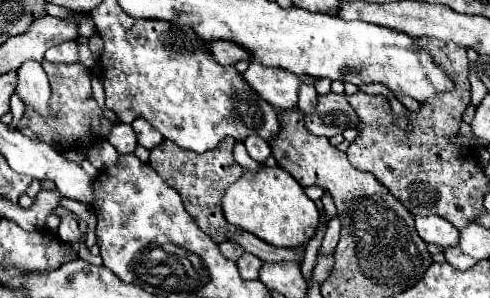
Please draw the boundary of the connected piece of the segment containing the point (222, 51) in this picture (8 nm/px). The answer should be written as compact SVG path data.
M222 40L208 42L206 48L214 56L214 60L222 66L230 66L240 60L250 60L250 54L244 52L244 48L238 48L236 44L230 44L230 42L222 42Z

